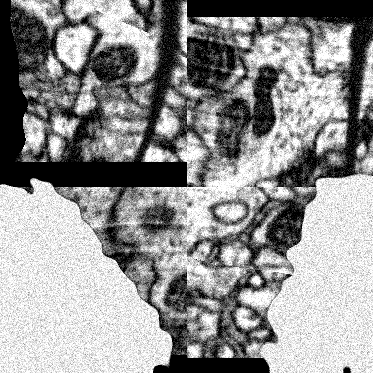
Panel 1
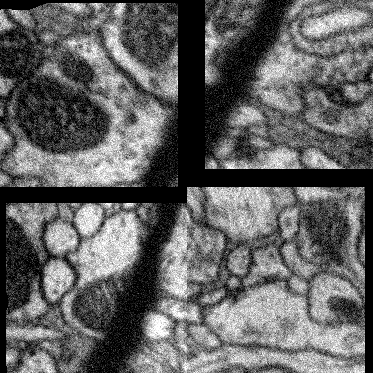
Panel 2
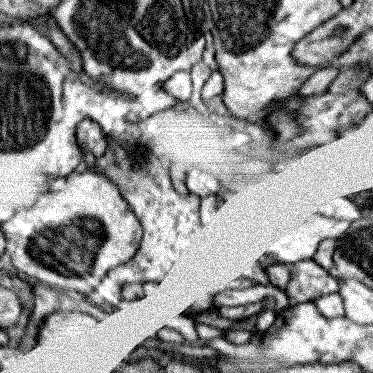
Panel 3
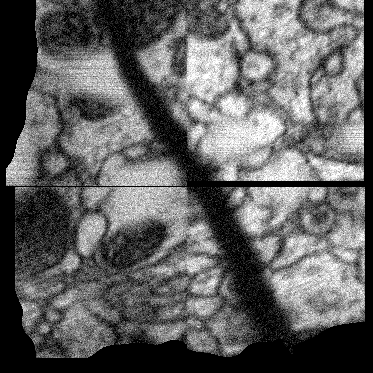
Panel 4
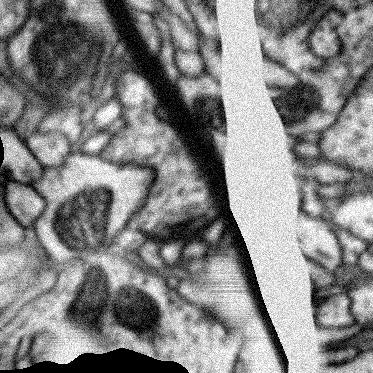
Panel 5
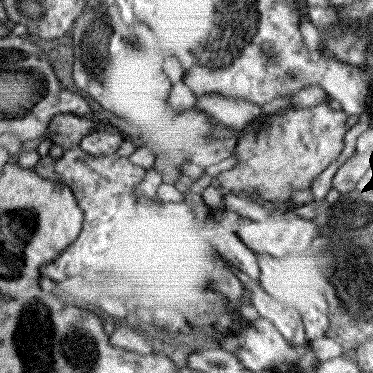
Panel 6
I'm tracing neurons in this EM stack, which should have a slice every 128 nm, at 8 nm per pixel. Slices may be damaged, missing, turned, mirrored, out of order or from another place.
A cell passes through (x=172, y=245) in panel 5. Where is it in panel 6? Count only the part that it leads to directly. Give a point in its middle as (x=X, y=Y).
(x=8, y=228)

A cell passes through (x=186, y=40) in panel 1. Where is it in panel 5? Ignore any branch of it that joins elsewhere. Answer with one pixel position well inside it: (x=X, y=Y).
(x=361, y=213)

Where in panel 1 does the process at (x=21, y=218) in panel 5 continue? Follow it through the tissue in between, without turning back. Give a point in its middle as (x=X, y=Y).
(x=74, y=39)

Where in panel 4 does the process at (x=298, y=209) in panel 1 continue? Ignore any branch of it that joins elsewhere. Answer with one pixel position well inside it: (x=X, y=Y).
(x=319, y=218)

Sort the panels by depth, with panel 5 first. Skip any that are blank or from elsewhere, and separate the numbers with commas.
5, 6, 3, 2, 4, 1

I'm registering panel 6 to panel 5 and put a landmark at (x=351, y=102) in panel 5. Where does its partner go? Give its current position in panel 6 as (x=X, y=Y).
(x=253, y=138)

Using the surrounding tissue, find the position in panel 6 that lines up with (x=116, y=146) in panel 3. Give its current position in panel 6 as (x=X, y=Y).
(x=76, y=157)

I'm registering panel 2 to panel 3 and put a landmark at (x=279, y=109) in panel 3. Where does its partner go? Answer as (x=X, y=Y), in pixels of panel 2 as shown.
(x=276, y=86)

